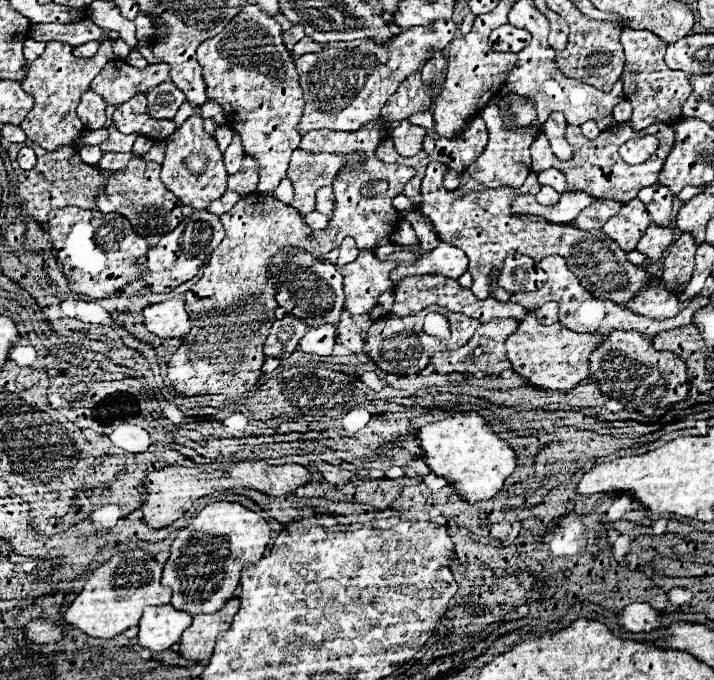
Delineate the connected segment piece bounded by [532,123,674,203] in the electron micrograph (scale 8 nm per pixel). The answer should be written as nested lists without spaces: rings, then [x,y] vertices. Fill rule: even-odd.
[[[616,123],[610,131],[604,131],[594,141],[590,141],[590,139],[586,139],[582,135],[580,127],[568,125],[566,139],[574,147],[574,159],[570,159],[570,163],[558,163],[558,159],[554,159],[554,153],[552,153],[552,149],[548,145],[546,135],[540,133],[532,143],[532,171],[540,173],[540,171],[546,171],[550,167],[556,167],[566,175],[568,189],[586,191],[588,195],[592,195],[596,199],[614,199],[618,203],[628,203],[638,195],[640,189],[650,187],[650,185],[656,183],[658,173],[660,173],[660,169],[664,165],[664,159],[666,159],[668,151],[672,149],[672,143],[674,143],[674,129],[670,125],[656,123],[654,127],[648,127],[646,131],[636,133],[632,127],[628,127],[628,123]],[[644,135],[656,135],[658,137],[658,141],[660,141],[658,150],[642,165],[632,167],[632,165],[624,163],[624,159],[618,153],[618,147],[622,143],[626,143],[628,139],[632,139],[632,137],[644,137]]]

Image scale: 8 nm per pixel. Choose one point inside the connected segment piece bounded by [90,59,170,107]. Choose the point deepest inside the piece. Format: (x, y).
(117, 82)

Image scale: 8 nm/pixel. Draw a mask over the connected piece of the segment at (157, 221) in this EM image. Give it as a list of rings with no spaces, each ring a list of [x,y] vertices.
[[[130,159],[116,175],[110,175],[106,179],[104,191],[96,197],[96,209],[102,213],[120,213],[124,215],[134,231],[138,235],[164,235],[170,233],[172,229],[178,227],[182,221],[182,203],[180,199],[166,189],[166,185],[160,181],[160,165],[154,161],[144,161],[144,159]]]

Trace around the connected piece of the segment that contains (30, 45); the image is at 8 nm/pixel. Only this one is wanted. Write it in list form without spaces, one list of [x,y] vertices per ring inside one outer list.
[[[26,39],[26,43],[24,43],[24,57],[28,61],[34,61],[34,59],[38,59],[44,53],[44,49],[46,49],[46,43],[38,43],[34,39]]]

